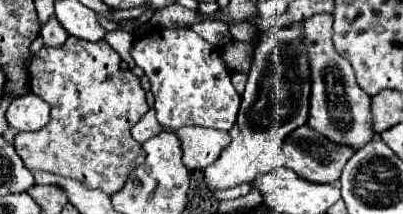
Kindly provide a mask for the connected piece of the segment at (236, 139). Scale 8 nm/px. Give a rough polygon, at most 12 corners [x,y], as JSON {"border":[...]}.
{"border":[[299,25],[255,47],[231,143],[209,193],[281,165],[309,119]]}

